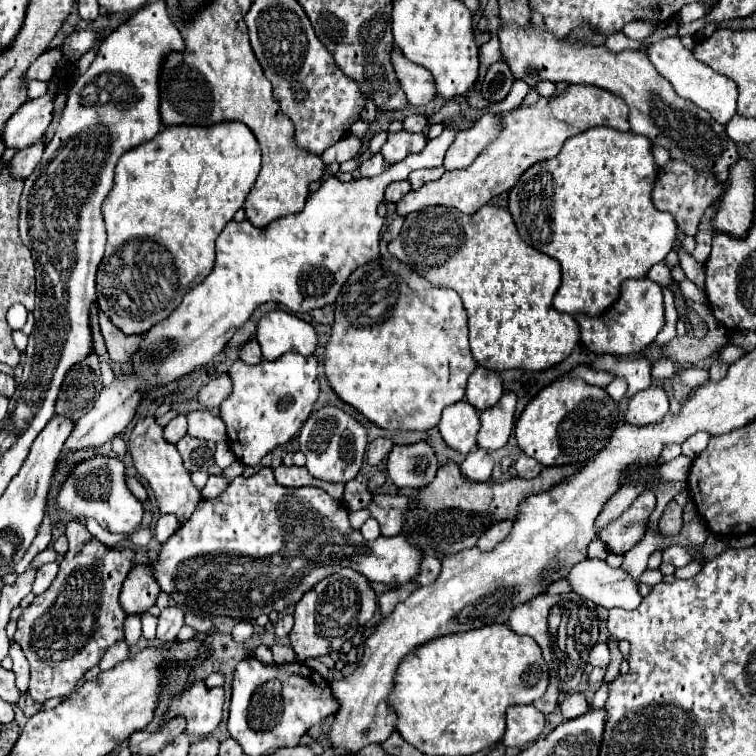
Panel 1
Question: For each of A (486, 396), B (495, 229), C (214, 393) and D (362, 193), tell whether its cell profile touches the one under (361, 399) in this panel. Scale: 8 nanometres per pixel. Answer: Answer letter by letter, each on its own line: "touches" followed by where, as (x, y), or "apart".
A: touches (466, 382)
B: touches (446, 288)
C: apart
D: touches (350, 275)

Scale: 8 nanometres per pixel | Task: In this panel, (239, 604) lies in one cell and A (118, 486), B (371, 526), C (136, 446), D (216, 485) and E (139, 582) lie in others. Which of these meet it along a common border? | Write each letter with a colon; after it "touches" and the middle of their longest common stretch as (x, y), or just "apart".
A: apart
B: touches (367, 538)
C: touches (191, 514)
D: touches (217, 495)
E: touches (154, 577)

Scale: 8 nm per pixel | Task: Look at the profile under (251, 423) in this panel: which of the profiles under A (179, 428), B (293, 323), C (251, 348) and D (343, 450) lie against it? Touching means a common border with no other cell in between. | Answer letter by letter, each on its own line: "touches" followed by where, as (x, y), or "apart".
A: apart
B: touches (289, 352)
C: touches (250, 364)
D: touches (304, 423)

